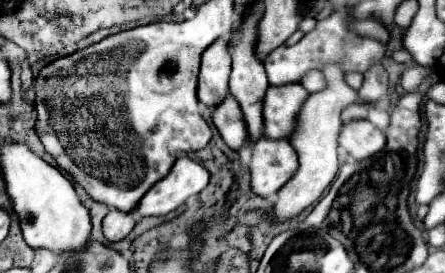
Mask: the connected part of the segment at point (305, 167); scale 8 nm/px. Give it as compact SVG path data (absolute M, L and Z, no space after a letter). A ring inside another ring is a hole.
M327 63L321 67L321 73L327 81L327 87L323 91L311 93L305 103L301 105L301 111L297 115L297 129L291 133L289 143L299 155L299 169L295 175L275 193L273 201L273 223L283 223L299 213L303 213L309 205L313 205L325 191L325 187L335 179L339 171L337 163L337 135L341 131L341 109L345 105L351 105L357 101L357 91L347 85L345 71L337 63Z

